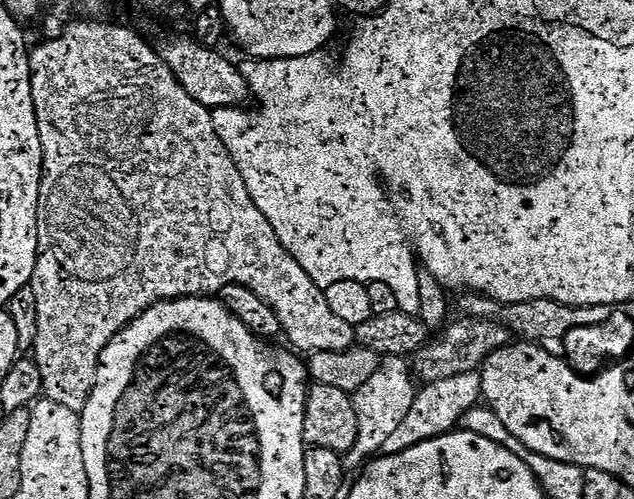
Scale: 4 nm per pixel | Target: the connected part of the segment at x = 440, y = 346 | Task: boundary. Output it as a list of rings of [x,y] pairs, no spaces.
[[[460,316],[457,319],[456,323],[453,321],[439,335],[441,338],[437,342],[436,339],[429,341],[417,354],[411,355],[410,365],[417,383],[448,382],[451,378],[462,377],[463,374],[475,375],[490,355],[509,345],[510,335],[499,320],[467,316]]]

